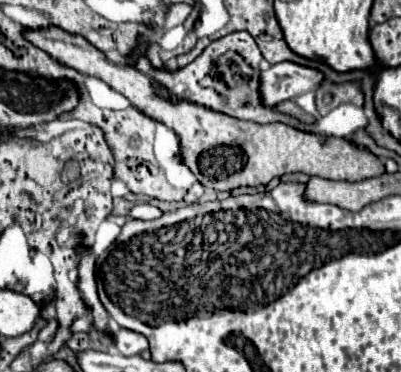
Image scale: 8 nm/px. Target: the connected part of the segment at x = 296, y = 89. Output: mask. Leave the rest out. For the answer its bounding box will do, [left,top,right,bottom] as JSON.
[260,61,324,107]

